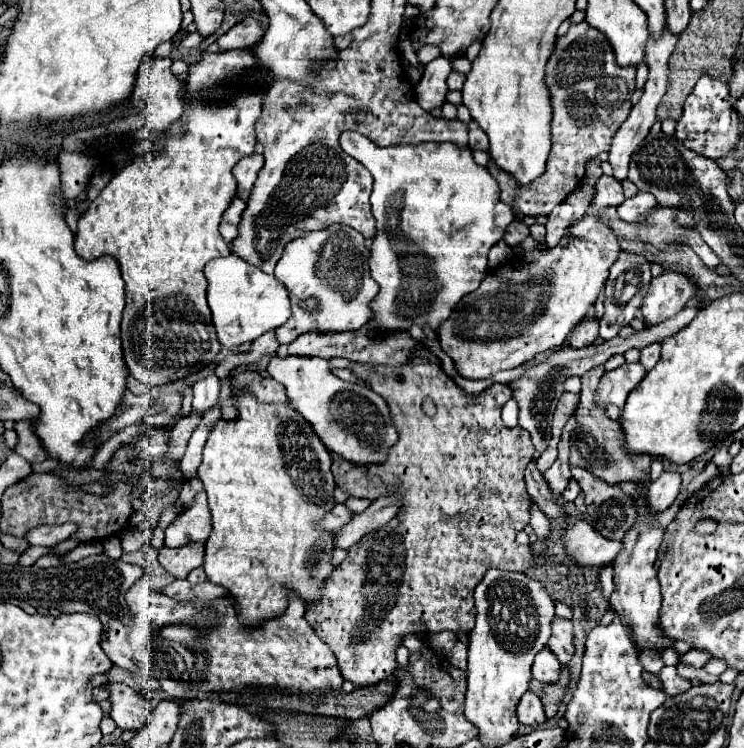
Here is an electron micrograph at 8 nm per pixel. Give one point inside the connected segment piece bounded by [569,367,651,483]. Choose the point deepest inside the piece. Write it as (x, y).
(597, 443)

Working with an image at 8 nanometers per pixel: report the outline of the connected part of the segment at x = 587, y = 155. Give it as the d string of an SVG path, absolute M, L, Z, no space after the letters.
M575 23L555 41L555 49L547 61L545 85L553 107L551 119L551 151L547 169L529 185L517 183L507 171L501 171L493 159L487 169L497 179L501 201L523 215L547 215L571 191L575 191L585 175L585 163L603 151L609 151L613 135L631 111L631 95L635 91L635 69L621 69L615 63L613 49L603 33L589 23Z

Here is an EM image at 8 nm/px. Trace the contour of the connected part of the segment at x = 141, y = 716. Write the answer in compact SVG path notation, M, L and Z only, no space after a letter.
M105 683L109 691L109 703L111 711L109 717L117 723L121 729L137 729L141 731L143 727L149 725L151 721L151 707L149 701L139 695L135 689L123 685L123 683Z

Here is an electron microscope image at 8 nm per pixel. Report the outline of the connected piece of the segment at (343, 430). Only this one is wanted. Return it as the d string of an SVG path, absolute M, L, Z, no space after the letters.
M287 355L285 359L273 357L267 367L267 373L275 381L285 385L291 405L297 407L297 411L311 423L311 427L315 429L315 433L321 437L321 441L325 443L325 447L329 451L339 453L341 457L345 457L347 461L353 461L353 463L383 463L385 461L385 455L389 453L391 445L397 441L397 431L391 425L389 409L381 395L377 395L375 391L371 391L365 385L341 381L339 377L335 377L331 373L329 361L317 359L317 357L313 357L313 359L305 359L301 355Z

